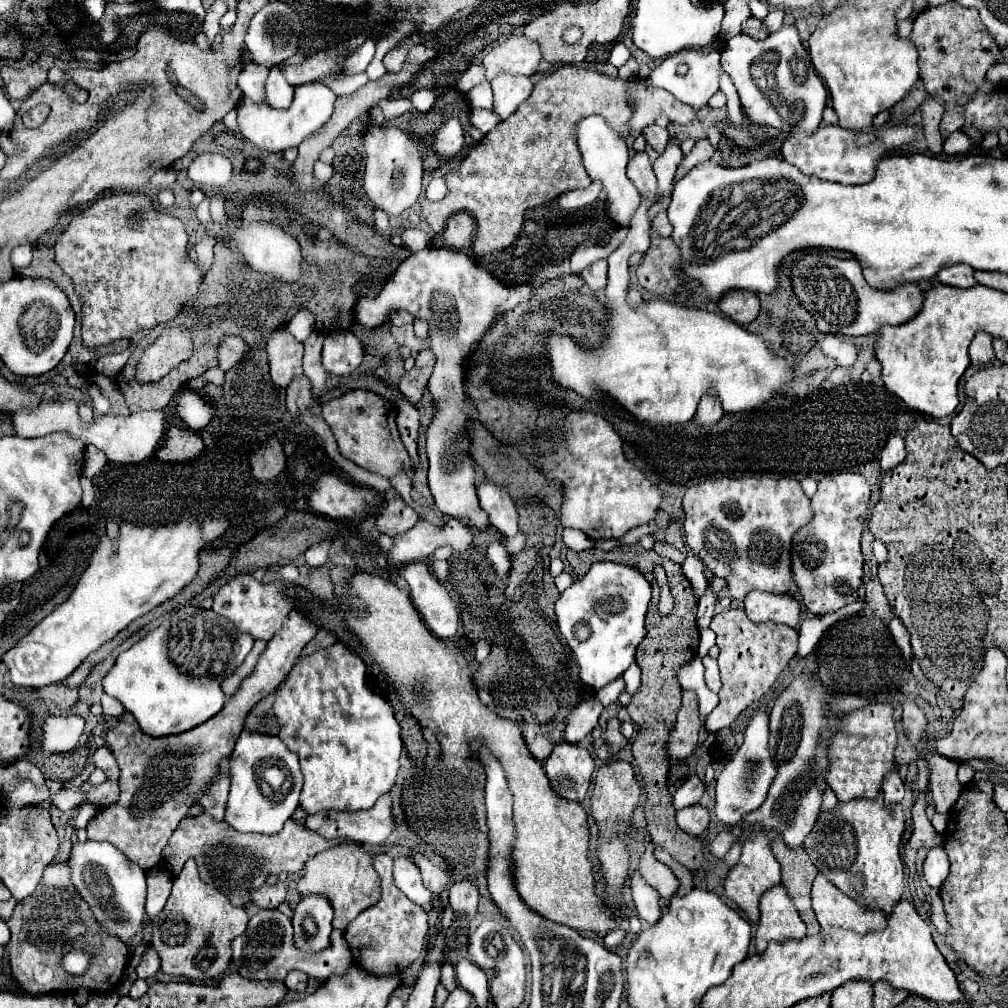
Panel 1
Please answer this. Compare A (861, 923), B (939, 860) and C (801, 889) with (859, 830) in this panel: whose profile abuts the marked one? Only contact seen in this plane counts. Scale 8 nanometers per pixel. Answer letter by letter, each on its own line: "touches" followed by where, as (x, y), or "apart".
A: touches (851, 896)
B: apart
C: touches (810, 859)

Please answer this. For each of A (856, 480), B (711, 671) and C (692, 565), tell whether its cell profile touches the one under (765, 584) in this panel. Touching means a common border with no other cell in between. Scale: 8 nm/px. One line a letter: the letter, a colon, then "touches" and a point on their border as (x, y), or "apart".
A: touches (791, 548)
B: apart
C: touches (700, 560)

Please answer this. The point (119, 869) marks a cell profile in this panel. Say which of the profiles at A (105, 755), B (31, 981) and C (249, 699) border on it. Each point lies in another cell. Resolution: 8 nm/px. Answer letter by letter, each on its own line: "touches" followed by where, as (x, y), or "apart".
A: apart
B: touches (89, 906)
C: touches (121, 851)

